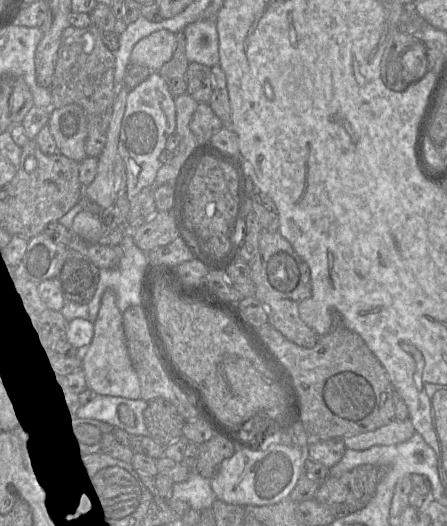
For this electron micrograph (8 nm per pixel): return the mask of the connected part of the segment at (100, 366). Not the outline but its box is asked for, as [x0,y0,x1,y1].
[82,289,141,398]

